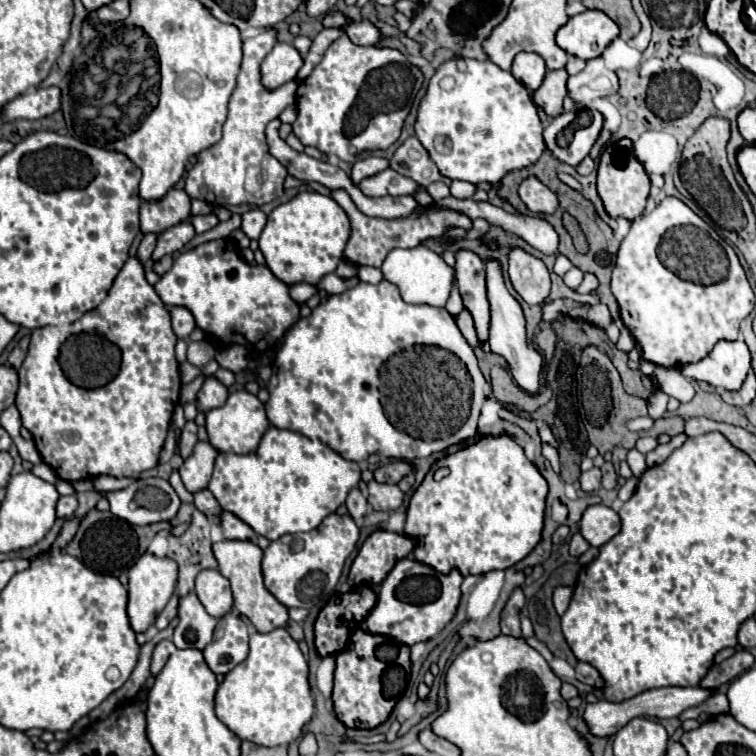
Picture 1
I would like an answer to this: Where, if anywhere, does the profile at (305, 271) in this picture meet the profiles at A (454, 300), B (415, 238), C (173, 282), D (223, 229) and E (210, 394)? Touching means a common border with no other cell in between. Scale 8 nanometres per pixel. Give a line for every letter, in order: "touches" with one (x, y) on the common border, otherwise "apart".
A: apart
B: touches (349, 222)
C: touches (275, 276)
D: apart
E: apart

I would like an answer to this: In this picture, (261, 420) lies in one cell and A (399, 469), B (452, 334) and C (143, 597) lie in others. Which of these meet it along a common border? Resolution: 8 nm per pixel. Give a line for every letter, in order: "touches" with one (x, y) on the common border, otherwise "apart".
A: apart
B: touches (267, 414)
C: apart

